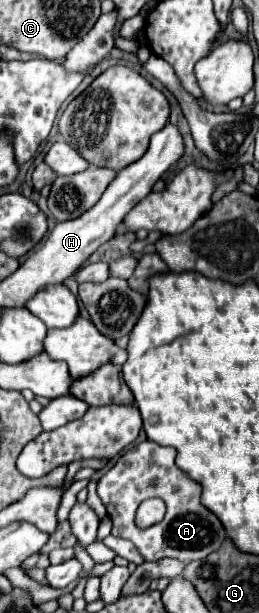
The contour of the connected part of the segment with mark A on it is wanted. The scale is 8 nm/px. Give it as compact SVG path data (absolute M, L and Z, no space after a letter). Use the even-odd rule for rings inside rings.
M146 440L130 450L126 450L118 462L98 480L98 496L106 504L108 516L112 518L112 536L126 538L136 544L146 562L156 562L160 558L178 558L182 562L202 560L208 554L216 552L224 538L226 530L216 514L210 514L206 506L200 502L202 486L192 482L188 474L178 470L174 464L174 450L156 446L156 442ZM148 498L162 498L166 502L166 516L162 522L140 528L136 524L136 510L140 502Z

